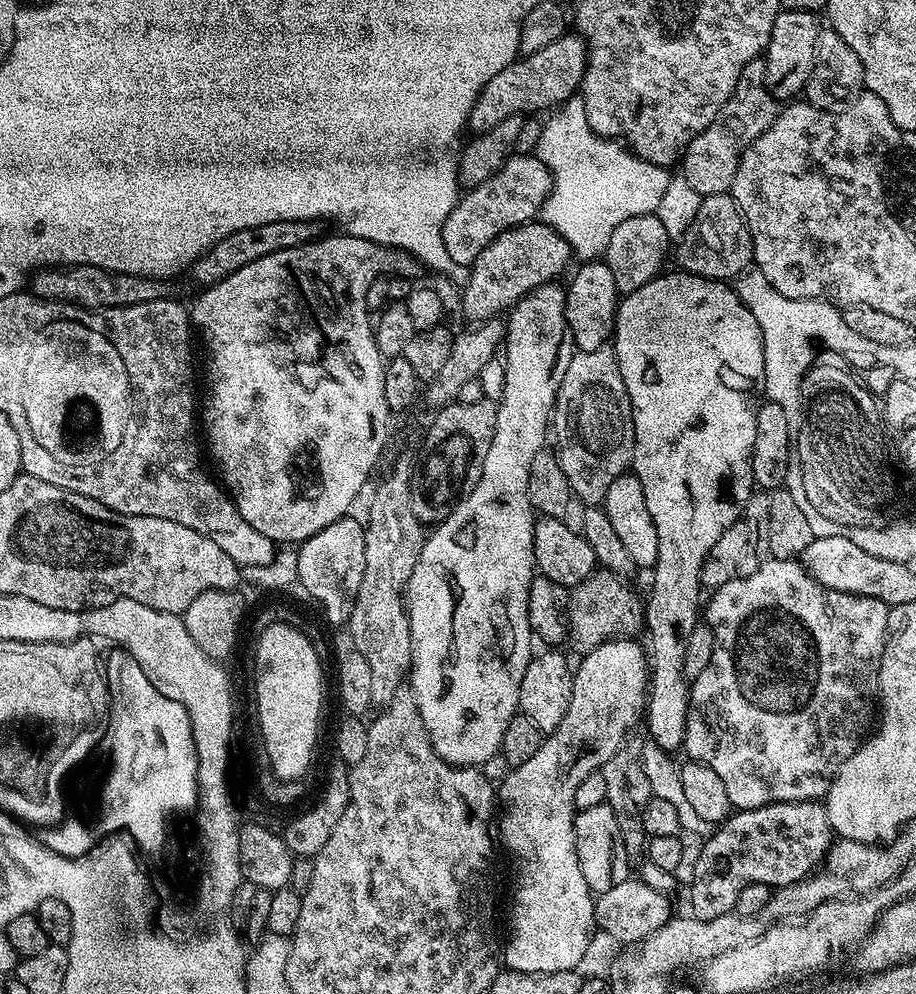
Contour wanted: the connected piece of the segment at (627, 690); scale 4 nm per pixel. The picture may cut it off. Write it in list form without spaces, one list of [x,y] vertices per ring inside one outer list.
[[[617,638],[615,640],[607,640],[606,643],[600,644],[594,650],[583,653],[584,660],[574,668],[572,678],[572,693],[570,694],[570,706],[566,710],[566,718],[562,718],[562,722],[553,732],[547,733],[542,742],[542,746],[538,746],[536,753],[532,755],[527,762],[515,765],[509,771],[508,775],[498,784],[498,840],[504,843],[504,848],[512,856],[520,859],[520,869],[516,872],[516,893],[512,896],[512,917],[508,920],[508,944],[502,948],[502,964],[509,972],[525,972],[526,974],[546,974],[547,972],[557,972],[558,970],[576,970],[581,966],[584,955],[588,952],[588,947],[592,944],[592,932],[594,933],[594,925],[596,922],[596,906],[594,903],[594,893],[586,886],[586,878],[582,878],[582,869],[578,867],[578,850],[576,849],[576,839],[574,838],[573,819],[577,813],[575,806],[575,794],[578,786],[590,777],[590,774],[601,771],[604,763],[609,762],[613,758],[616,751],[625,747],[628,731],[635,724],[636,719],[640,716],[640,711],[644,708],[644,691],[648,688],[648,660],[644,657],[644,648],[632,638]]]

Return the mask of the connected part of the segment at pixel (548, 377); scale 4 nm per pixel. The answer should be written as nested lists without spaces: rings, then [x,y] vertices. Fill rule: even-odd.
[[[549,282],[541,285],[540,288],[534,289],[532,292],[525,294],[517,304],[512,305],[510,311],[506,316],[506,331],[504,334],[504,343],[502,345],[502,359],[504,362],[504,369],[506,370],[506,386],[502,390],[502,398],[496,405],[496,429],[494,430],[494,438],[490,442],[490,451],[486,453],[486,462],[482,462],[482,474],[478,478],[478,482],[474,486],[474,490],[470,490],[470,494],[466,494],[462,497],[458,503],[456,503],[456,509],[448,515],[445,520],[440,521],[427,533],[424,545],[422,546],[422,554],[418,558],[418,562],[414,566],[414,574],[408,580],[408,587],[406,589],[406,607],[408,609],[408,625],[410,626],[410,642],[412,643],[412,666],[410,669],[410,691],[412,696],[416,700],[418,706],[418,714],[422,714],[422,722],[426,726],[426,734],[430,738],[430,742],[434,746],[434,750],[440,757],[448,764],[455,764],[457,766],[482,766],[491,756],[497,755],[503,749],[504,735],[506,734],[506,726],[510,726],[512,719],[518,715],[518,709],[520,707],[520,687],[522,686],[522,674],[526,674],[526,666],[531,662],[534,655],[534,637],[532,635],[532,627],[528,621],[528,595],[530,594],[530,582],[536,572],[536,559],[532,553],[532,547],[534,546],[534,534],[532,533],[532,526],[534,523],[534,509],[530,498],[528,497],[528,483],[530,482],[530,462],[534,462],[534,454],[538,454],[540,448],[545,447],[546,441],[550,436],[550,421],[552,419],[552,409],[556,407],[556,395],[558,394],[558,386],[561,382],[560,373],[566,370],[568,365],[568,357],[570,355],[570,347],[572,344],[572,336],[568,330],[568,323],[566,322],[566,302],[564,301],[565,289],[559,288],[559,283]]]

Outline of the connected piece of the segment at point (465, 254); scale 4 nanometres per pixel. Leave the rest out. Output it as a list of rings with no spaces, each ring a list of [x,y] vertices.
[[[513,154],[500,167],[498,174],[486,178],[478,186],[467,189],[464,197],[453,208],[447,209],[448,217],[440,227],[442,246],[446,246],[446,254],[457,266],[470,266],[498,238],[511,228],[521,227],[537,219],[540,207],[544,204],[552,186],[552,177],[548,175],[548,167],[534,154],[519,156]]]

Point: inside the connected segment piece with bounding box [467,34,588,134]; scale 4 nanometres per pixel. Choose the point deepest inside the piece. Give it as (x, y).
(551, 76)

